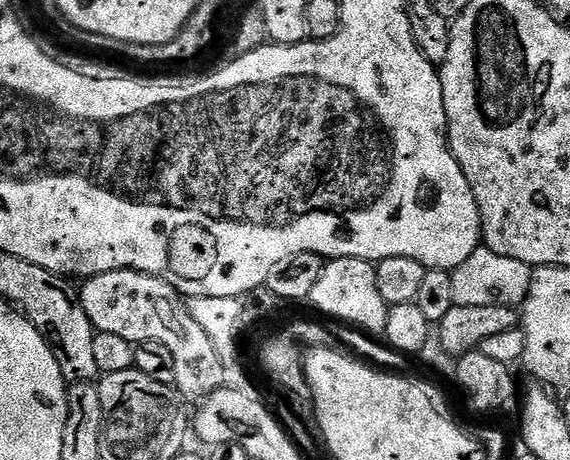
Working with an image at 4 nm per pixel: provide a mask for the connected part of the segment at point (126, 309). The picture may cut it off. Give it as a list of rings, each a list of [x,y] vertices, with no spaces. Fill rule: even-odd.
[[[116,269],[97,273],[82,285],[85,286],[80,286],[79,292],[83,311],[87,311],[87,319],[91,319],[96,332],[119,335],[130,341],[134,347],[143,343],[163,343],[163,347],[171,350],[171,356],[175,359],[175,388],[186,402],[200,403],[226,384],[227,371],[219,360],[219,351],[215,351],[215,343],[211,343],[207,331],[203,331],[203,327],[199,327],[199,322],[191,316],[185,294],[171,283],[167,283],[162,277],[147,275],[143,271]]]

